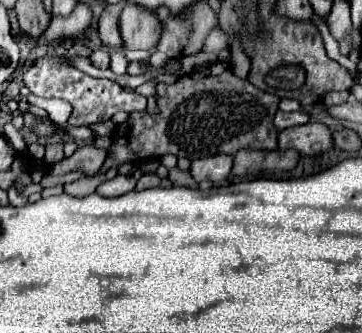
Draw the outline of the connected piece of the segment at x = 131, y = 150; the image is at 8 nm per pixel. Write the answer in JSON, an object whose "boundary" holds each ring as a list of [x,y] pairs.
{"boundary":[[[222,61],[182,75],[174,85],[158,83],[156,91],[160,115],[150,117],[146,111],[132,113],[130,121],[116,127],[114,145],[108,151],[100,175],[122,163],[162,157],[166,153],[200,159],[216,153],[234,155],[238,149],[278,149],[278,129],[272,125],[272,119],[278,111],[280,99],[260,91],[246,79],[236,77]]]}

